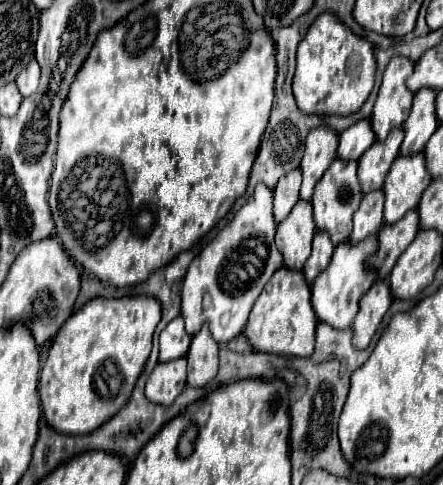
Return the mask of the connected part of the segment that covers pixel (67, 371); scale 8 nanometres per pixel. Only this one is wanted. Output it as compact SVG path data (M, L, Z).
M149 295L105 299L95 297L87 301L79 311L75 311L65 327L55 335L49 357L41 369L39 377L39 397L47 423L65 435L85 435L111 419L129 399L137 377L141 375L145 361L151 353L153 331L161 321L161 303Z

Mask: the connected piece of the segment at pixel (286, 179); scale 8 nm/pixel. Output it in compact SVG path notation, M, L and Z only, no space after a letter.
M297 169L279 179L273 191L275 193L275 201L273 201L275 221L283 221L293 209L293 205L299 201L299 185L301 185L301 173L297 173Z

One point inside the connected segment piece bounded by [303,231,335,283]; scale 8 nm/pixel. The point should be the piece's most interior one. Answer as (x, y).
(322, 247)

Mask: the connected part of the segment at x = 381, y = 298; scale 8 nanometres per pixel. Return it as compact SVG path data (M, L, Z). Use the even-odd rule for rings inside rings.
M377 279L373 283L373 287L363 295L361 309L353 321L353 333L355 333L353 345L357 349L365 349L369 345L369 341L375 335L375 331L379 329L383 315L387 313L391 301L393 301L391 289L385 279Z

